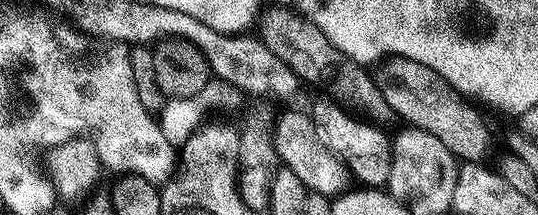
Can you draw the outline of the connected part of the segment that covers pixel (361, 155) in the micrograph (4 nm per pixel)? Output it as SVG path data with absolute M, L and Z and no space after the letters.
M336 100L317 101L311 108L313 126L317 128L317 136L320 137L326 147L345 164L346 170L351 174L354 182L365 187L381 187L389 179L389 155L391 141L384 137L373 125L368 125L360 116L354 115L348 108L342 107Z

